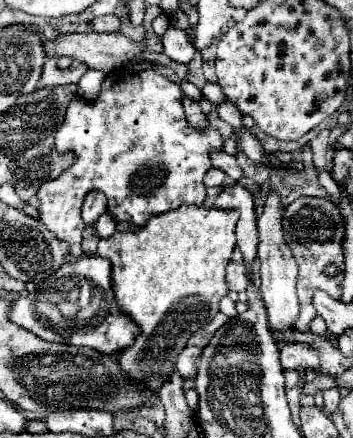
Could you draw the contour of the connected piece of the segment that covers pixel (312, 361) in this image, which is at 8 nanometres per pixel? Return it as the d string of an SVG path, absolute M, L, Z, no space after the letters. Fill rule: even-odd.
M290 343L280 347L280 365L284 369L296 369L298 365L306 365L308 369L316 369L318 365L318 353L302 343Z

